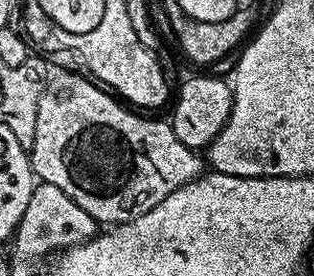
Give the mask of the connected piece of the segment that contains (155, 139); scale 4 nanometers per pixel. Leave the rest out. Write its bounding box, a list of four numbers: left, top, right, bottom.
[29,73,205,225]

